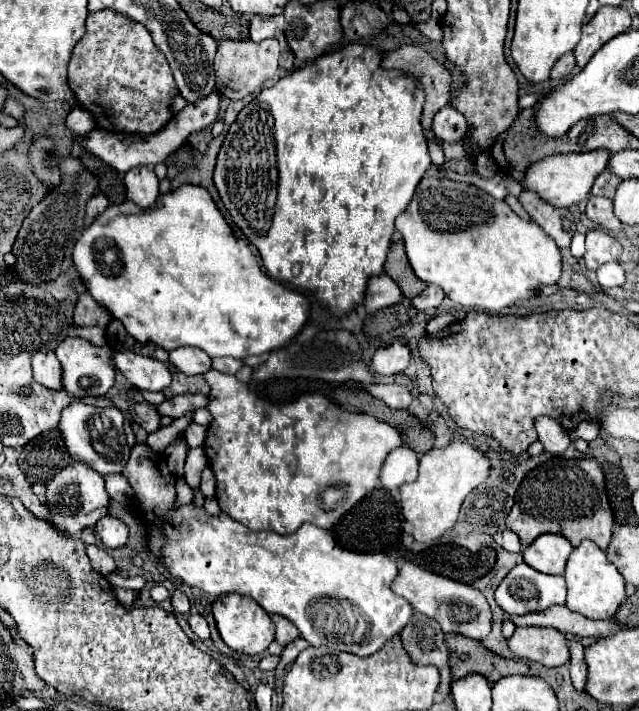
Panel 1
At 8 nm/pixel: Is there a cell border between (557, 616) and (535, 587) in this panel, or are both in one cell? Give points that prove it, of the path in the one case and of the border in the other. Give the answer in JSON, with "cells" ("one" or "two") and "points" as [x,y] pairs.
{"cells":"two","points":[[507,615],[526,615],[527,613],[536,613],[539,611],[544,611],[545,609],[548,609],[552,606],[566,605]]}

